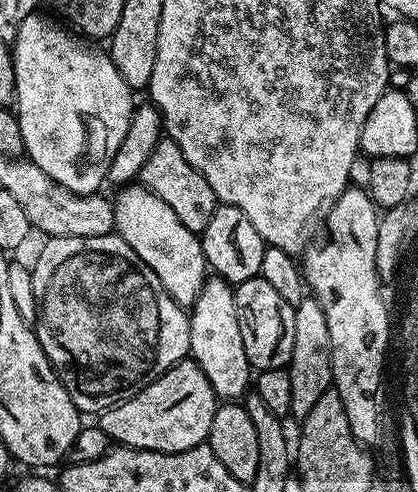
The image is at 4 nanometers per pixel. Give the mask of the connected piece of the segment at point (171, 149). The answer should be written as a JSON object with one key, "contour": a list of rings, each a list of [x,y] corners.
{"contour":[[[168,138],[156,142],[152,154],[148,154],[148,162],[144,162],[140,170],[138,180],[141,187],[147,188],[156,198],[162,198],[168,206],[172,206],[172,214],[176,214],[176,218],[180,218],[180,222],[184,222],[188,230],[199,234],[208,226],[214,209],[220,203],[212,186],[208,186],[204,174],[200,174],[200,170],[192,167],[188,158],[180,154],[180,146],[176,146],[176,142]]]}

